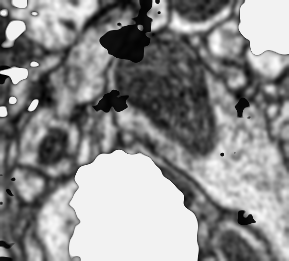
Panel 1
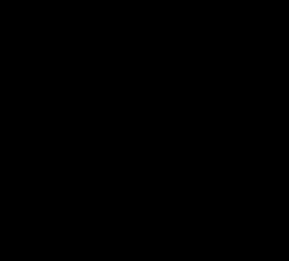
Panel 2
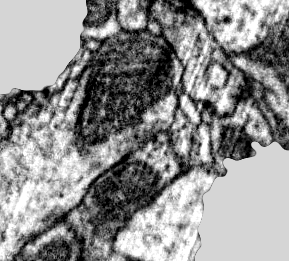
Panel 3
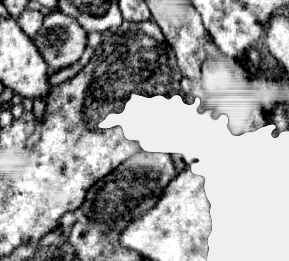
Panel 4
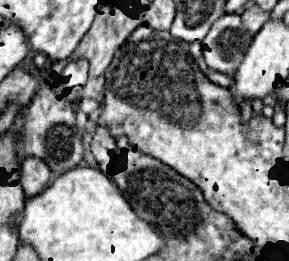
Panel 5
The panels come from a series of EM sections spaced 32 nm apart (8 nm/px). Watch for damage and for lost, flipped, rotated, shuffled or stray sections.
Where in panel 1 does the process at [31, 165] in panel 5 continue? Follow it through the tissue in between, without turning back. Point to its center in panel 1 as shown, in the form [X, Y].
[29, 187]

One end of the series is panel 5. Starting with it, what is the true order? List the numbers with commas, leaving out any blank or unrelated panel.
5, 4, 3, 1

